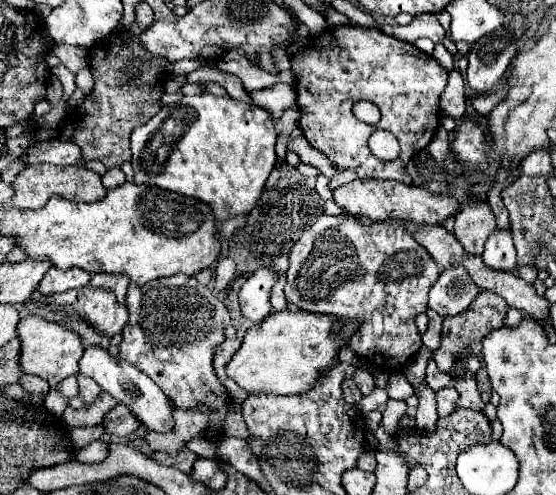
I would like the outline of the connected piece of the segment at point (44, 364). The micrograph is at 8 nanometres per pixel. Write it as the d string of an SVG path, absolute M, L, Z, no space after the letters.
M26 315L18 323L18 337L22 341L22 353L20 353L22 371L34 373L50 383L50 391L48 391L48 399L44 399L44 407L48 413L54 413L56 417L60 417L62 411L68 407L68 399L62 397L62 393L58 391L58 385L66 377L78 373L78 361L84 353L84 345L82 345L80 335L76 335L74 331L70 331L58 323L50 323L42 317Z

